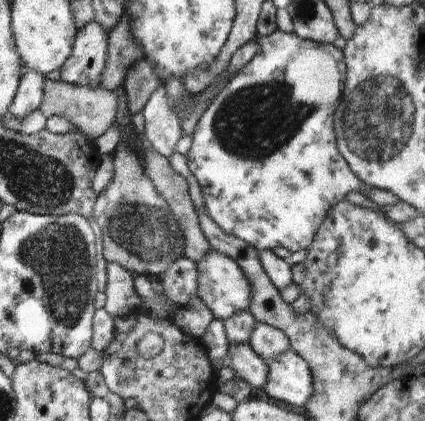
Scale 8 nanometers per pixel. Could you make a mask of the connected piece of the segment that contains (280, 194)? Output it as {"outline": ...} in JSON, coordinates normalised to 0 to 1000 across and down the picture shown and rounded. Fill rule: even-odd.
{"outline":[[[654,69],[635,83],[607,86],[605,95],[609,114],[602,131],[569,164],[562,164],[529,197],[513,226],[504,228],[504,235],[487,247],[487,257],[471,276],[452,316],[452,344],[435,371],[452,416],[471,437],[487,508],[518,537],[527,553],[576,572],[584,582],[605,591],[607,599],[649,589],[673,589],[685,599],[706,596],[706,591],[722,594],[753,532],[784,487],[805,480],[824,454],[845,454],[864,463],[875,449],[828,411],[793,352],[781,273],[786,273],[786,264],[800,245],[802,216],[812,200],[814,157],[807,121],[791,114],[786,105],[755,105],[734,95],[718,95],[701,88],[692,76],[673,78]]]}

